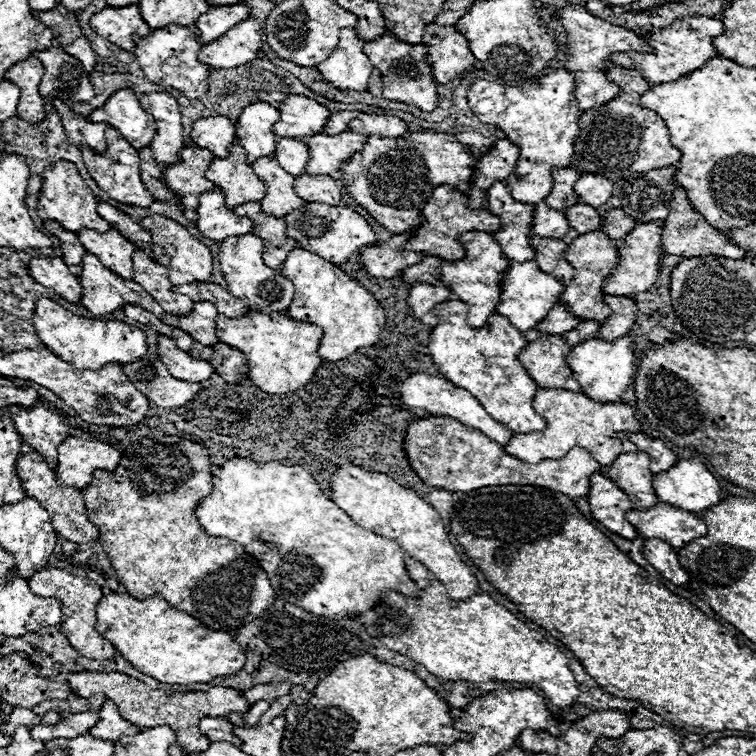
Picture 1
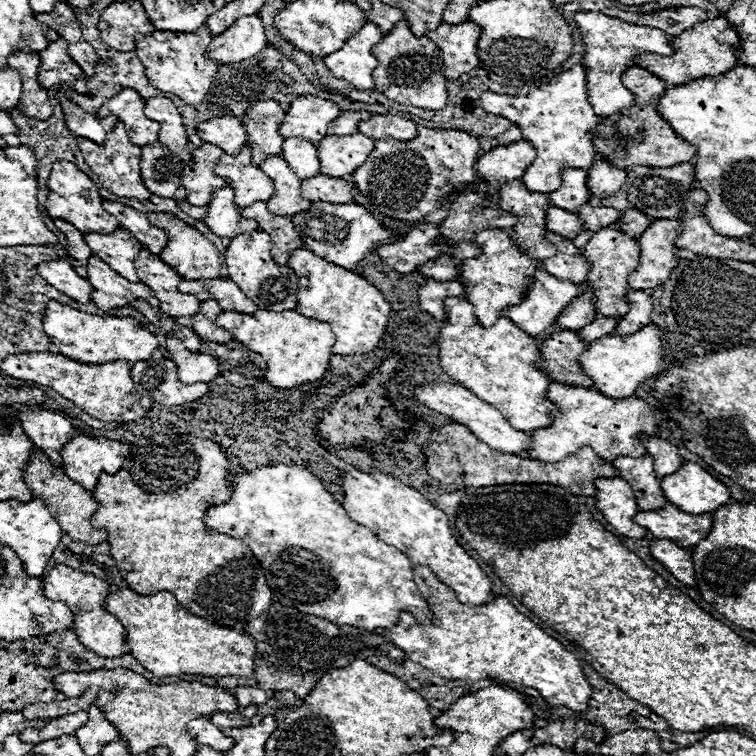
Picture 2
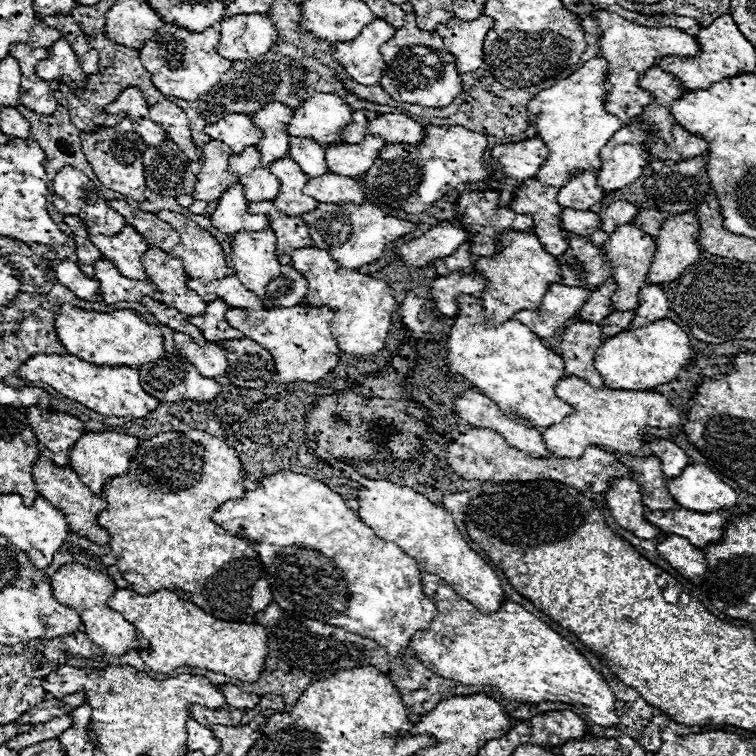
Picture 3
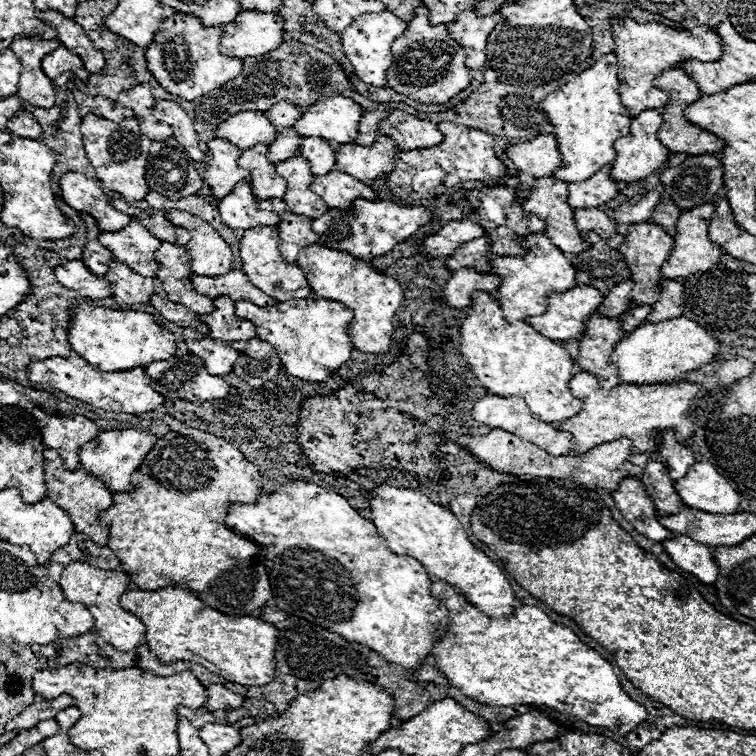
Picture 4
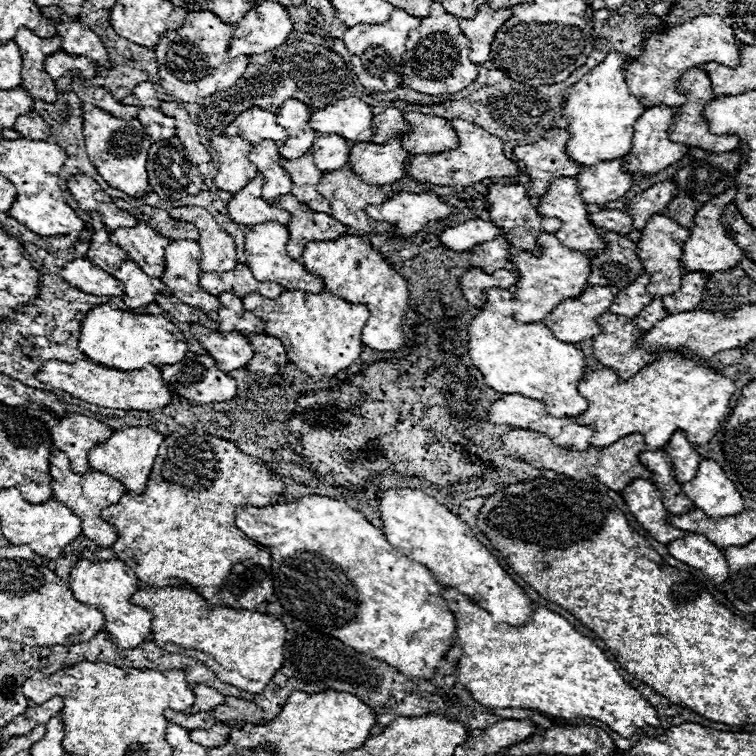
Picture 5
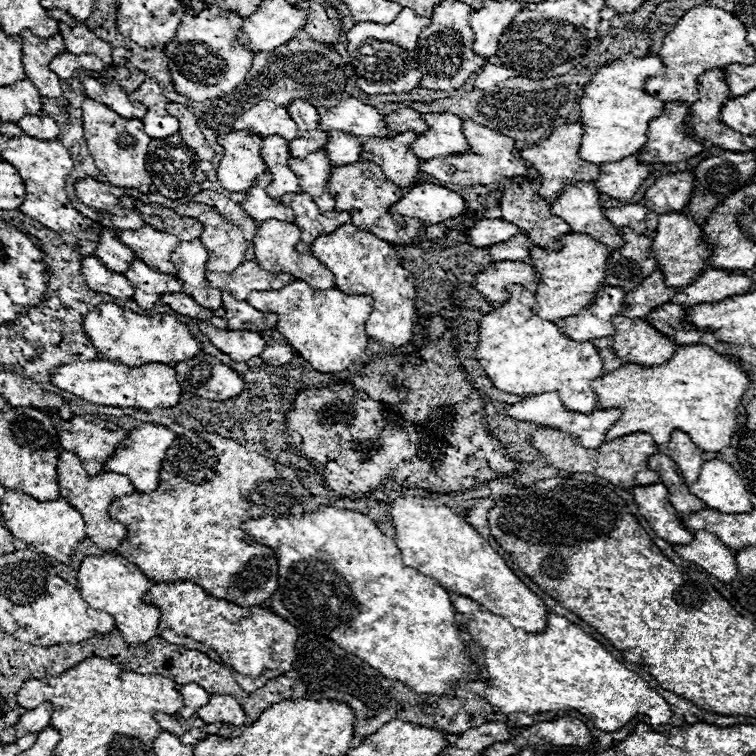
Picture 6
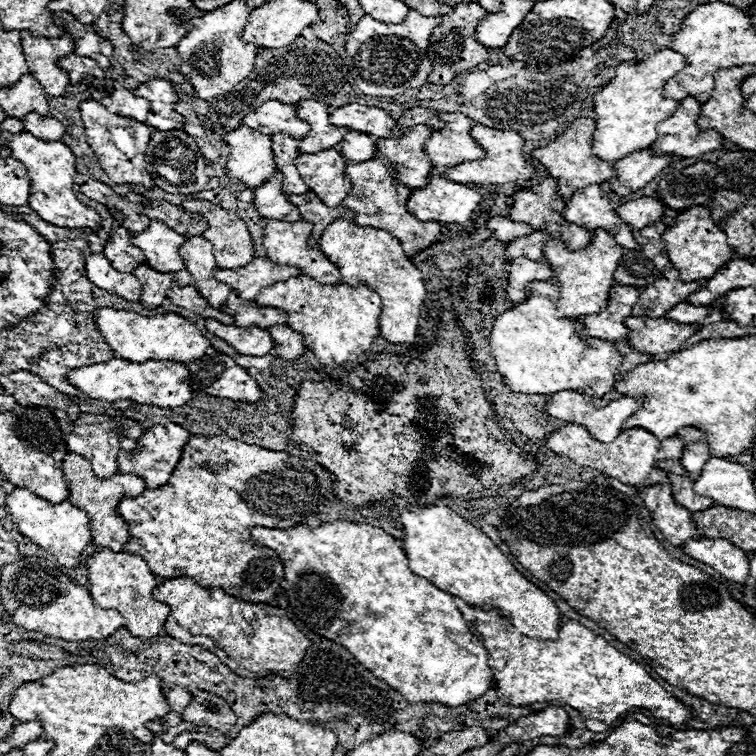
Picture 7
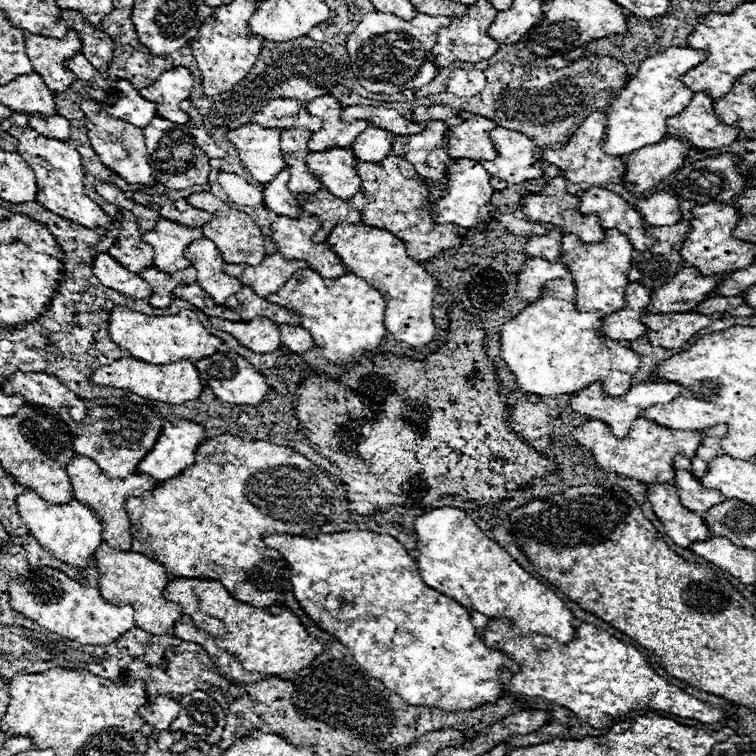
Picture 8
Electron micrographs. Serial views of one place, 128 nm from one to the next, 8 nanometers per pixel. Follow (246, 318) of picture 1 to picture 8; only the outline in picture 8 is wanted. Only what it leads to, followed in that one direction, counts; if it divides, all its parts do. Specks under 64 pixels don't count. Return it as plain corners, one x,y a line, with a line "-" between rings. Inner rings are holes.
316,270
296,272
292,280
288,280
276,294
266,296
268,302
294,310
300,316
300,324
312,334
314,344
320,348
322,356
332,364
348,362
362,352
376,348
386,336
384,328
384,298
372,288
366,280
344,274
340,280
324,280

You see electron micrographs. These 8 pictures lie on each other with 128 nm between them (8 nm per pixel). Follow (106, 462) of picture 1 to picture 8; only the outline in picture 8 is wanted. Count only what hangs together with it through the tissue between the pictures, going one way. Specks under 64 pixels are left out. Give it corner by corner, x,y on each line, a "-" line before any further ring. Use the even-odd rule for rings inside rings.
166,422
156,446
148,456
142,458
142,462
136,466
136,472
148,474
158,482
170,480
172,476
180,474
182,468
188,468
194,464
194,454
198,444
206,438
204,428
192,422

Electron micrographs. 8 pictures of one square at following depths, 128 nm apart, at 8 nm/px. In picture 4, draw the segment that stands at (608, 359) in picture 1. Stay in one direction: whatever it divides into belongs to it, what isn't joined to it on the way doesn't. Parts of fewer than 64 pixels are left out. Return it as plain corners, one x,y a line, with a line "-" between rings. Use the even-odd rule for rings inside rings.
672,318
660,324
644,324
628,332
612,350
620,384
664,384
682,378
686,372
708,364
718,350
712,334
688,318

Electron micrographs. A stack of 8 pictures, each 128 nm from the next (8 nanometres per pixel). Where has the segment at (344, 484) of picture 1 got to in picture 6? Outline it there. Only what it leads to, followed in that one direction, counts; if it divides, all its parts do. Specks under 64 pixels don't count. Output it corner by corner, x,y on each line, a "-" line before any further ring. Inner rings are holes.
414,496
396,498
388,512
394,524
394,542
408,566
440,580
446,590
476,600
490,612
506,618
514,628
526,632
538,632
544,628
546,606
542,600
526,588
526,584
506,566
492,546
468,522
464,522
462,516
436,500

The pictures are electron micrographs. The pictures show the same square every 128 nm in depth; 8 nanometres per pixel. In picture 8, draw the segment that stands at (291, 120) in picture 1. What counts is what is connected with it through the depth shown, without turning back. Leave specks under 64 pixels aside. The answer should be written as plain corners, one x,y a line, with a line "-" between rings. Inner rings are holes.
346,106
342,108
342,116
344,122
354,122
354,120
368,120
370,126
374,128
382,128
392,132
394,136
410,136
410,134
418,134
424,124
416,124
408,118
404,118
398,110
390,110
390,108
382,108
382,106

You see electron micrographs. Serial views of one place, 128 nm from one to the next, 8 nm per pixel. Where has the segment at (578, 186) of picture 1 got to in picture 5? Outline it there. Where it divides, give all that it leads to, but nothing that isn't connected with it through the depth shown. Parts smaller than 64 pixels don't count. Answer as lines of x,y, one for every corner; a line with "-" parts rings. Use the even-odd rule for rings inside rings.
652,106
648,108
640,120
636,120
634,126
634,140
632,140
632,150
628,152
628,156
622,158
622,170
630,172
630,174
642,174
642,176
650,176
656,174
660,170
664,170
666,166
678,162
684,154
686,154
686,146
684,144
676,144
668,140
668,128
672,124
672,108
668,106

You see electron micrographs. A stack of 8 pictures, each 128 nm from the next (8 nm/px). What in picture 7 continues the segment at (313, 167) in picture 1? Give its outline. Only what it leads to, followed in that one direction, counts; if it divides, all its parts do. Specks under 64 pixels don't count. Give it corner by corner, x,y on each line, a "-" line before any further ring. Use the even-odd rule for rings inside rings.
414,126
414,128
406,130
404,136
376,140
376,154
380,154
382,158
390,160
390,164
394,166
398,182
408,184
408,188
422,188
428,182
428,174
432,170
432,162
430,162
430,158
424,152
422,146
424,146
424,142
428,140
430,134
432,134
432,128
428,128
428,126

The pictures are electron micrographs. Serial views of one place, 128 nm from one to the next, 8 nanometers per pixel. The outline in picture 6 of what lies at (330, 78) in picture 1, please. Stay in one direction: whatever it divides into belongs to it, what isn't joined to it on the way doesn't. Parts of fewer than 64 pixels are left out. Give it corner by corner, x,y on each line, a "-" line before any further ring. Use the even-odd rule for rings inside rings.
402,8
392,24
372,24
360,22
346,34
348,38
348,58
356,70
356,84
366,94
402,94
418,86
420,70
416,64
416,42
430,18
418,16
410,8

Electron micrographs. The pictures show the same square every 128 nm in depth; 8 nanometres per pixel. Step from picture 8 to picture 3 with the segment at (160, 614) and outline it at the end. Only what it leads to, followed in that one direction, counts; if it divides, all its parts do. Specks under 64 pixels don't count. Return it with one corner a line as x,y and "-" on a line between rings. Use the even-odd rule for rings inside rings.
64,564
52,576
50,586
52,586
52,594
56,596
56,600
60,600
60,604
68,604
70,608
76,608
80,612
82,628
98,648
102,648
104,652
108,652
112,656
122,656
128,650
138,648
136,636
134,636
136,634
134,626
128,620
124,620
122,614
108,608
110,596
118,590
110,576
94,572
82,564

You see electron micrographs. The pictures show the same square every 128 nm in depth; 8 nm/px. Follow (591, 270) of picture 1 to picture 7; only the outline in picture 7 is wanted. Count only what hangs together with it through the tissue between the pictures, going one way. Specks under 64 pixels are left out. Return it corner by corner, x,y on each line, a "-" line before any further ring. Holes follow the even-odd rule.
688,208
688,212
680,212
676,216
676,222
668,226
662,234
662,240
666,242
670,264
680,272
682,282
712,278
716,270
724,266
724,262
736,256
732,254
732,248
726,244
726,234
716,226
706,208

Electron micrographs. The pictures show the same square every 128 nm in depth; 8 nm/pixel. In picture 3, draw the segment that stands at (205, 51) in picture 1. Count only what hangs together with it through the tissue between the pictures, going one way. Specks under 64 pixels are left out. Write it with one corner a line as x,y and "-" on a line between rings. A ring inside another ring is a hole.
240,14
218,24
220,44
216,52
226,60
262,56
276,42
276,30
266,14

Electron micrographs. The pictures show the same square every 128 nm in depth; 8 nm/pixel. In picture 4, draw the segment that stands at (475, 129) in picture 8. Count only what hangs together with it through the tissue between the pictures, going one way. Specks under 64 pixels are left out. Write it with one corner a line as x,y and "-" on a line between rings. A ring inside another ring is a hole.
394,110
386,120
380,124
380,134
390,136
400,150
414,150
414,148
430,148
440,144
444,138
442,132
436,128
434,122
420,120
404,110

